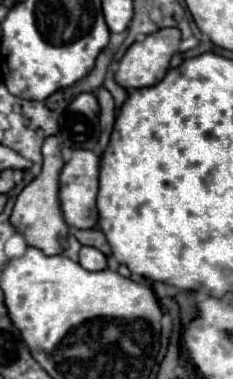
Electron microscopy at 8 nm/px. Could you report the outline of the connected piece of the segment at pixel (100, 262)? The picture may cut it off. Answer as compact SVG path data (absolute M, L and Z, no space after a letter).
M82 246L80 250L80 266L86 270L106 270L106 256L90 246Z

